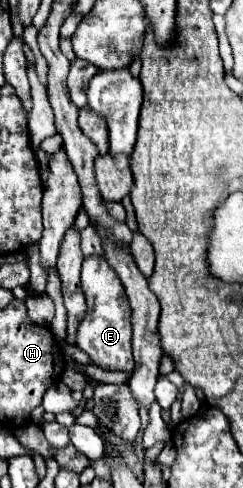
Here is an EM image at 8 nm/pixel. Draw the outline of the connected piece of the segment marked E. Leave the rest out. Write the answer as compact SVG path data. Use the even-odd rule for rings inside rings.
M95 254L85 256L83 268L81 268L81 290L87 300L87 316L77 328L75 344L91 358L93 366L99 366L111 372L115 370L131 372L133 370L131 306L121 280L117 278L115 270L111 270L105 256L95 256Z

